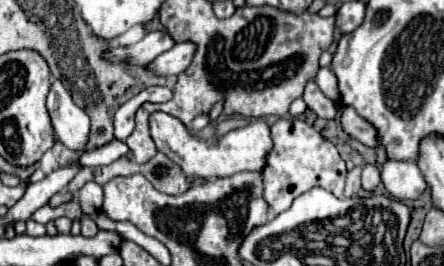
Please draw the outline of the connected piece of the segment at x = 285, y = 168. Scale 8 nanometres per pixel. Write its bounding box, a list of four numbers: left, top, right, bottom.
[262,117,346,215]

